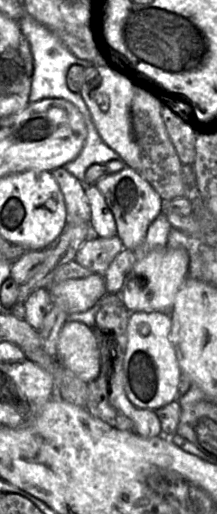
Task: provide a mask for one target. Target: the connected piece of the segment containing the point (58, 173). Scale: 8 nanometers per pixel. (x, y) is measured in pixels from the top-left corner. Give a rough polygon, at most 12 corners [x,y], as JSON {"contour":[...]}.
{"contour":[[63,167],[52,175],[64,195],[67,225],[90,223],[84,183]]}

